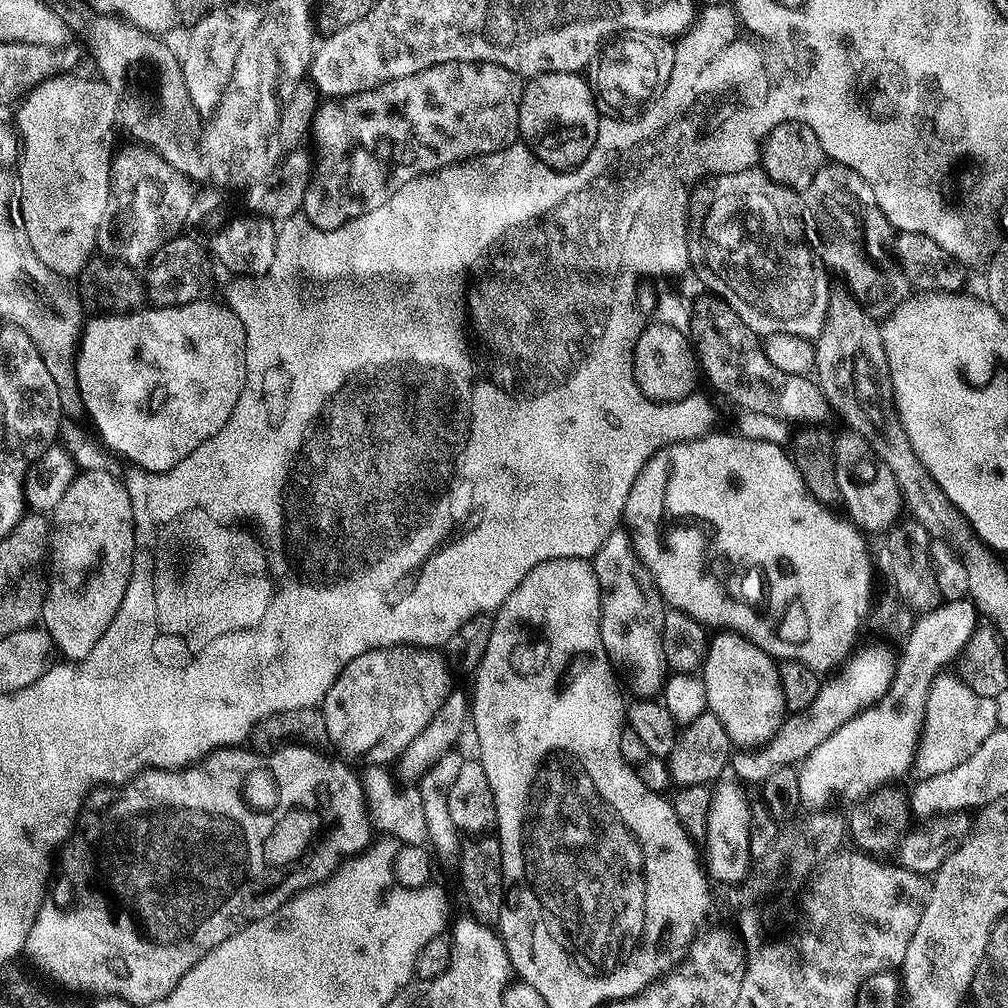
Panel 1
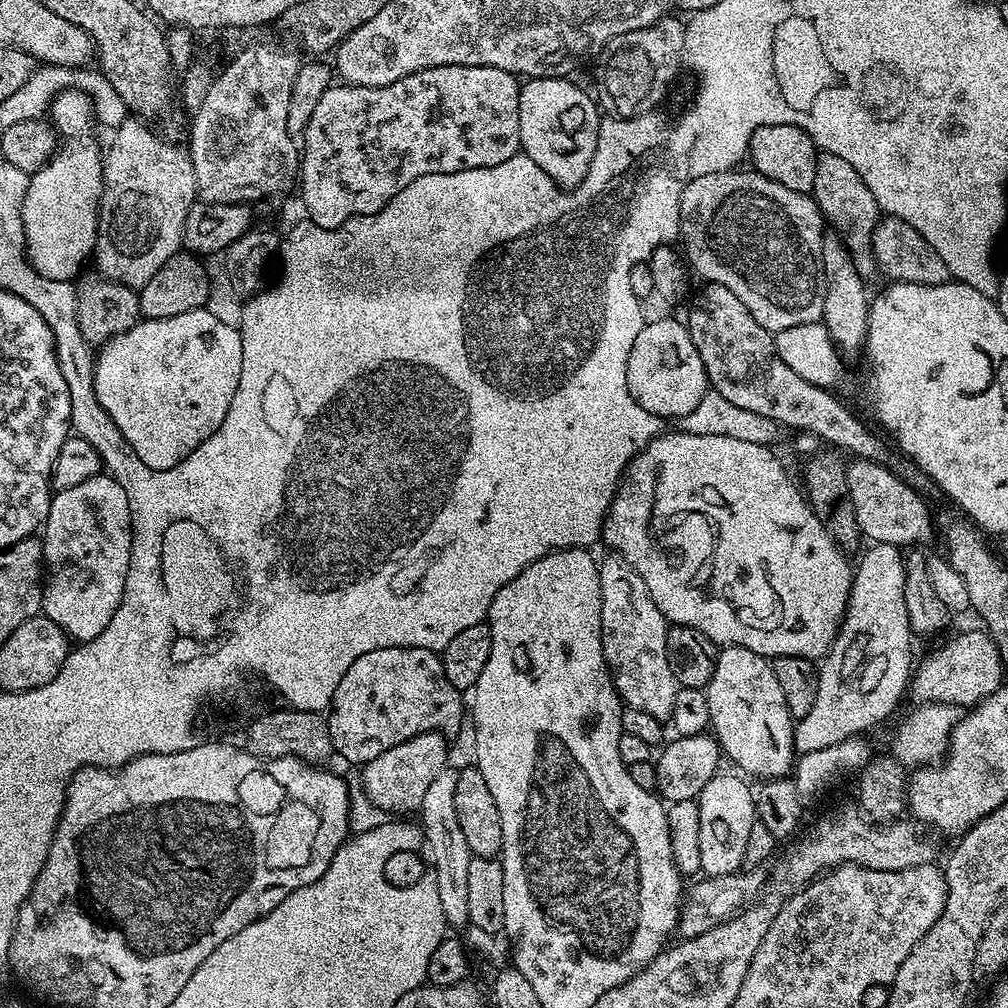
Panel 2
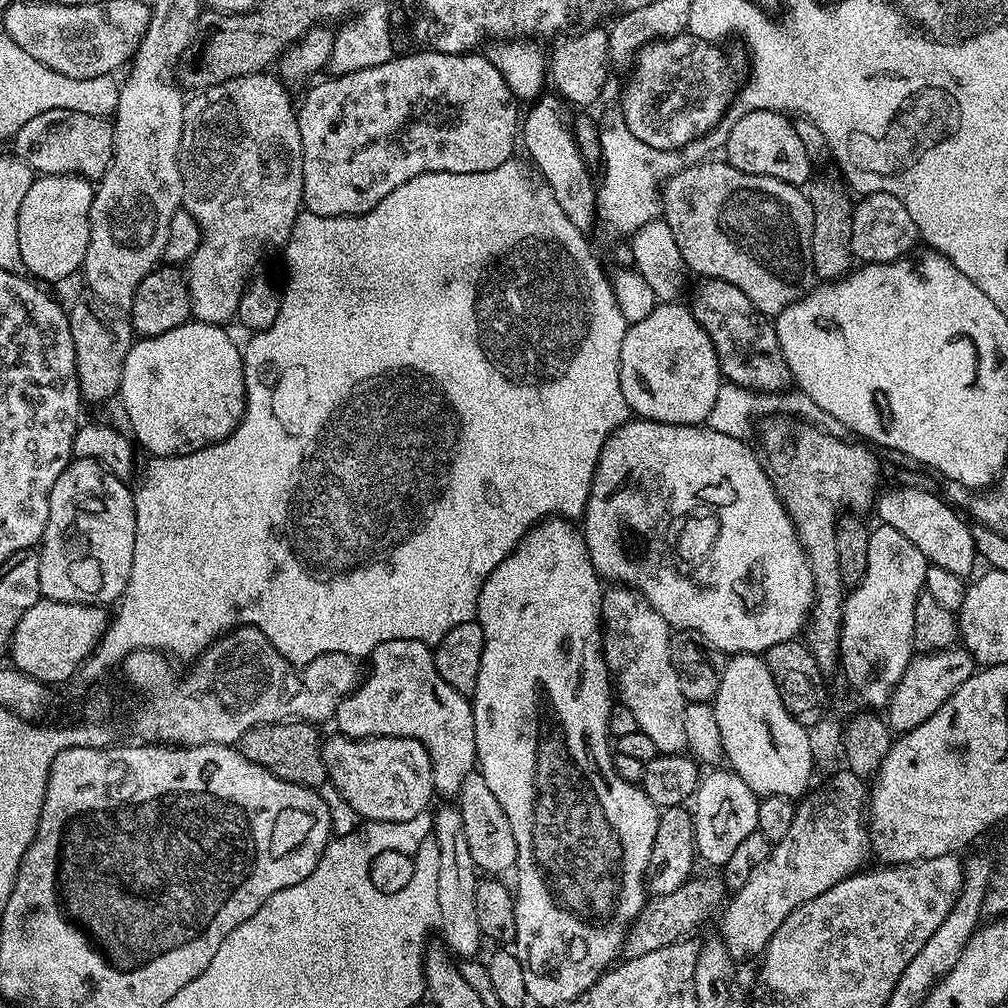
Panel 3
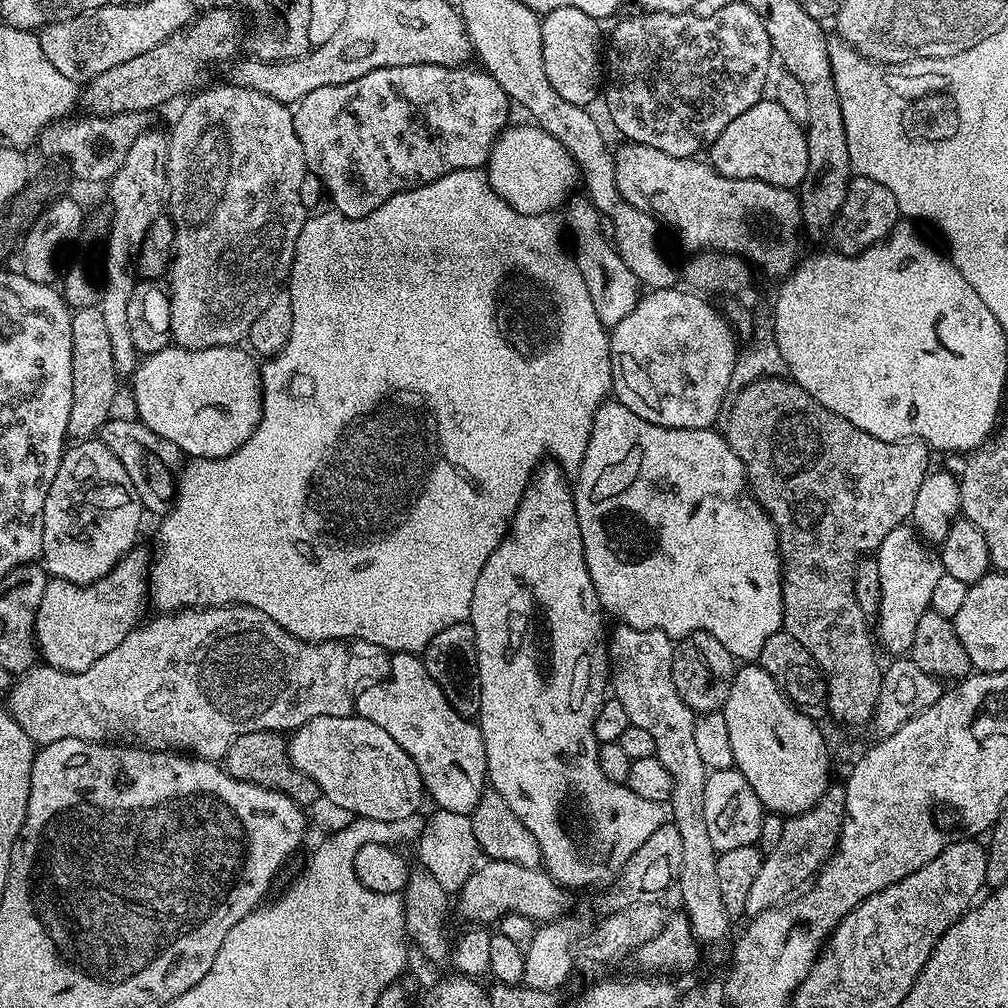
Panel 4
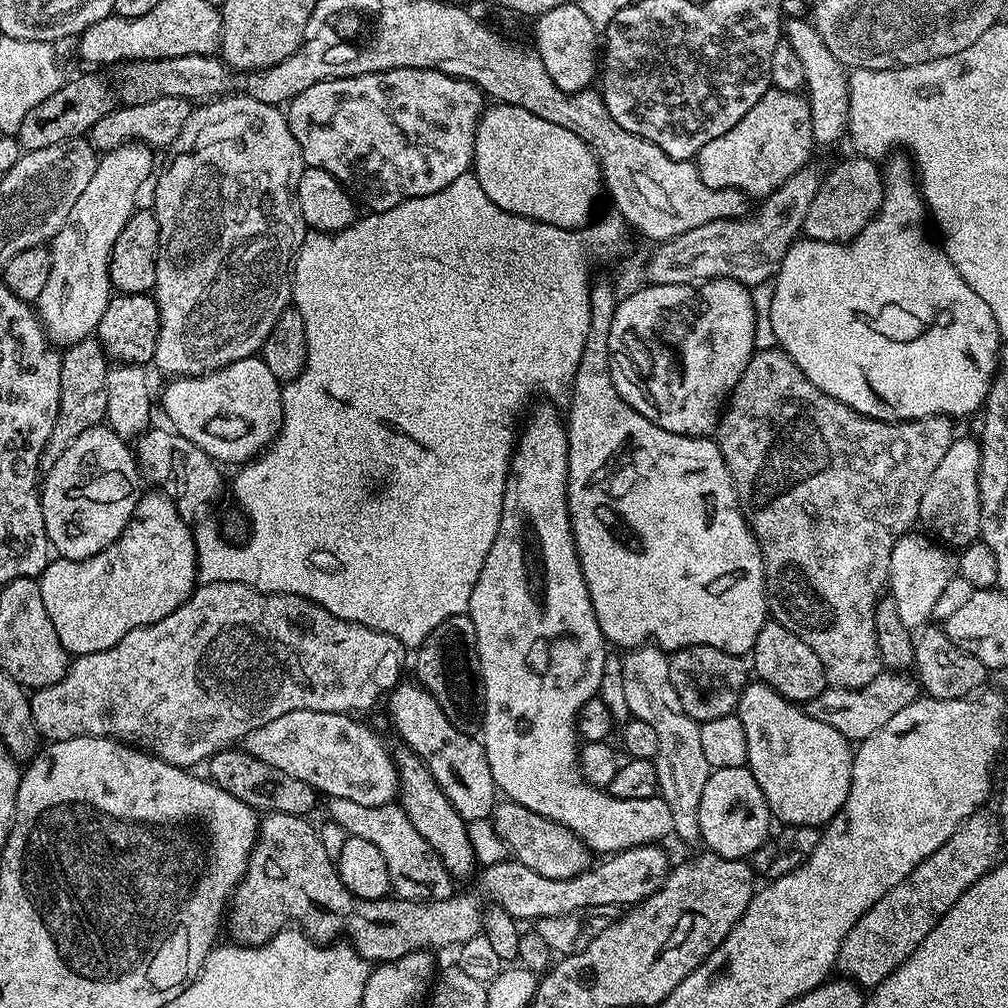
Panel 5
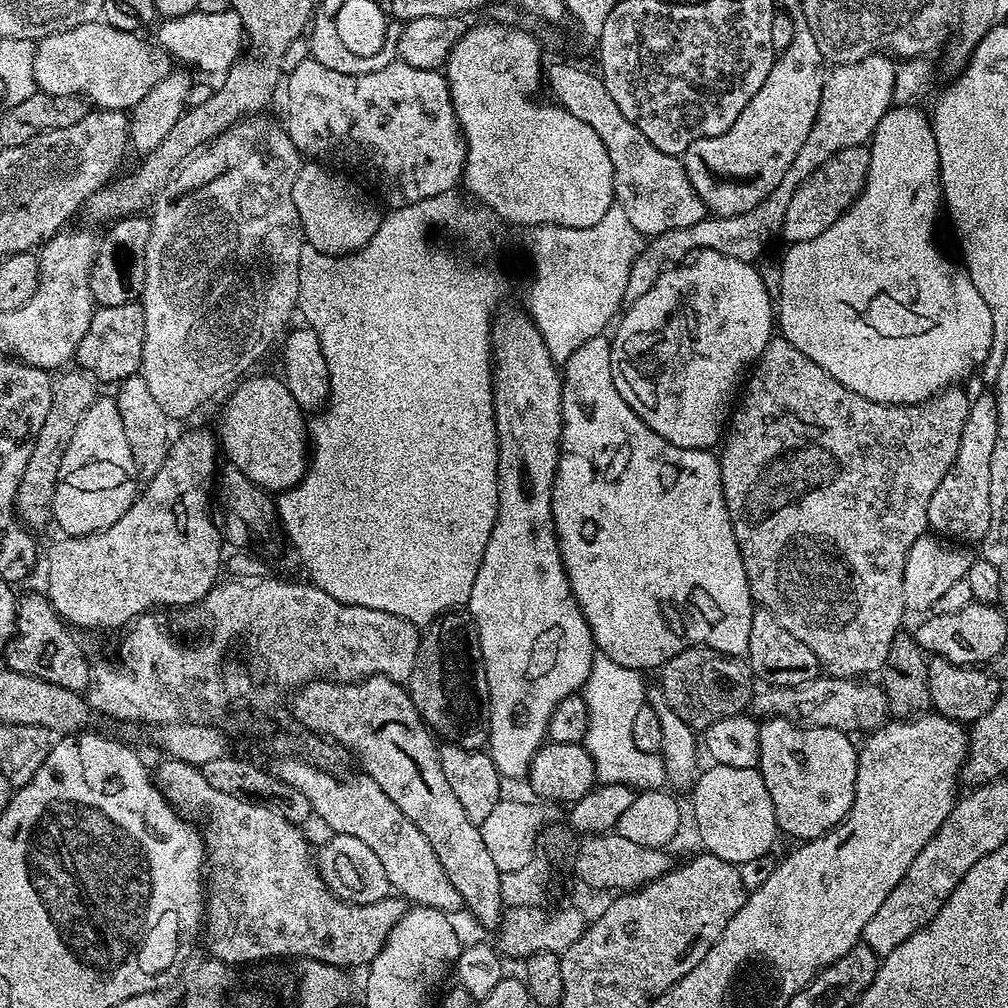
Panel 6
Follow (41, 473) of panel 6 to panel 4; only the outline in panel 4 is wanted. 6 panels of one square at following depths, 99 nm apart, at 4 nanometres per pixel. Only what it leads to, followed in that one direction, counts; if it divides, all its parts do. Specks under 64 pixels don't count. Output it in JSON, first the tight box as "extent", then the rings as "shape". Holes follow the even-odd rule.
{"extent":[68,307,116,442],"shape":[[[99,307],[81,308],[72,318],[72,369],[74,370],[74,402],[70,406],[70,426],[68,435],[79,442],[99,433],[100,427],[113,415],[112,407],[116,404],[116,367],[114,366],[114,350],[110,348],[110,333],[106,330],[106,322],[102,322]]]}

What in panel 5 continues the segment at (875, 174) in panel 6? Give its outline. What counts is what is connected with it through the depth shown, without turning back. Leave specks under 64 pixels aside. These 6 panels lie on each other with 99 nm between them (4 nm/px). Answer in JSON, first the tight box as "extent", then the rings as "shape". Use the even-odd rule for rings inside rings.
{"extent":[770,154,1002,422],"shape":[[[904,154],[893,155],[891,159],[883,165],[882,175],[884,178],[884,201],[882,202],[882,206],[876,212],[874,219],[872,219],[872,221],[870,221],[870,223],[868,223],[868,225],[866,225],[866,227],[863,228],[854,239],[842,244],[835,244],[834,242],[818,242],[817,240],[800,238],[797,239],[796,243],[791,244],[791,246],[786,250],[786,258],[782,258],[780,270],[774,277],[776,289],[774,290],[774,300],[771,303],[770,311],[770,321],[774,328],[774,334],[777,335],[777,345],[783,348],[785,354],[796,363],[798,370],[802,370],[802,374],[806,374],[806,378],[810,378],[810,382],[814,382],[814,386],[818,386],[818,390],[830,394],[830,398],[834,398],[838,402],[850,406],[854,410],[858,410],[858,414],[862,414],[863,416],[869,416],[875,420],[891,420],[895,422],[898,420],[921,420],[927,416],[957,418],[956,416],[968,416],[971,412],[979,413],[981,409],[983,409],[984,401],[988,398],[988,391],[992,385],[992,378],[998,371],[998,361],[1000,358],[1000,349],[1002,347],[1002,337],[998,330],[998,326],[994,322],[994,314],[990,314],[990,306],[986,306],[986,302],[982,302],[982,298],[978,298],[978,294],[974,294],[974,290],[970,290],[970,286],[966,286],[966,278],[962,278],[962,274],[958,274],[958,270],[950,262],[948,253],[944,251],[943,247],[936,245],[935,248],[935,246],[928,241],[928,224],[930,228],[930,216],[926,211],[924,198],[920,195],[918,180],[914,175],[914,165],[911,159]]]}

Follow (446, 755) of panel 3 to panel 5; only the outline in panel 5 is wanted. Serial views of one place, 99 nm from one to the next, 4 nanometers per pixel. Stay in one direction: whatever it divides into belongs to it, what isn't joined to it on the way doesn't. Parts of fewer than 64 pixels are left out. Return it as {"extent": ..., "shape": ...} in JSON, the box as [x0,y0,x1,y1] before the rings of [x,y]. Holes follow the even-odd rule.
{"extent":[386,683,498,822],"shape":[[[411,683],[397,684],[386,696],[388,712],[392,715],[392,724],[396,727],[397,734],[404,739],[403,743],[411,748],[414,754],[418,754],[418,758],[424,760],[425,766],[434,774],[438,786],[442,786],[442,794],[450,798],[450,806],[454,806],[458,815],[469,822],[489,819],[492,809],[498,803],[498,789],[490,774],[490,762],[486,762],[483,743],[475,735],[458,730],[458,726],[454,726],[454,722],[450,722],[446,714],[442,714],[442,706],[438,706],[436,699],[425,688],[420,687],[419,683]]]}

